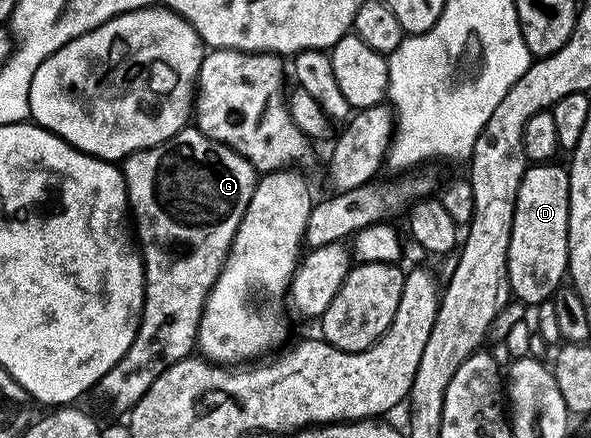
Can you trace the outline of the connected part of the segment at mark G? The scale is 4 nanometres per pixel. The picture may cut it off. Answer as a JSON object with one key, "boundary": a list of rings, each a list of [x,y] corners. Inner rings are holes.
{"boundary":[[[197,126],[181,128],[172,138],[133,152],[121,161],[120,167],[122,177],[126,179],[128,212],[142,253],[140,274],[146,280],[146,293],[132,346],[128,346],[124,358],[120,358],[120,362],[116,362],[116,366],[112,366],[112,370],[98,381],[96,388],[110,399],[116,411],[126,414],[136,406],[136,402],[140,402],[140,398],[144,398],[144,394],[148,394],[148,386],[152,386],[168,366],[185,360],[195,351],[202,307],[230,252],[236,230],[244,218],[244,210],[248,210],[248,202],[252,202],[256,173],[248,158],[208,138]]]}

